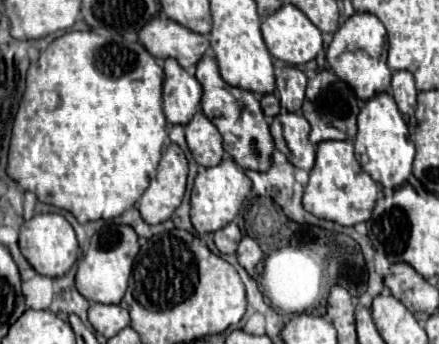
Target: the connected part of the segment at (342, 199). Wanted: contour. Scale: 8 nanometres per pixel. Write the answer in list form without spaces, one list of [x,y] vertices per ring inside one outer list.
[[[327,140],[317,146],[317,160],[309,172],[309,182],[303,194],[303,206],[317,218],[337,222],[341,226],[355,226],[371,218],[377,198],[377,184],[365,174],[355,160],[353,142],[349,140]]]

